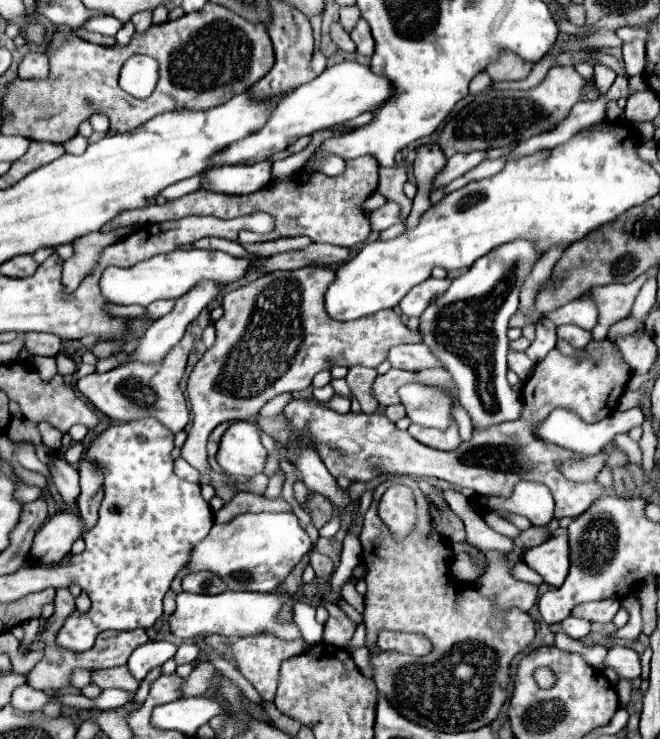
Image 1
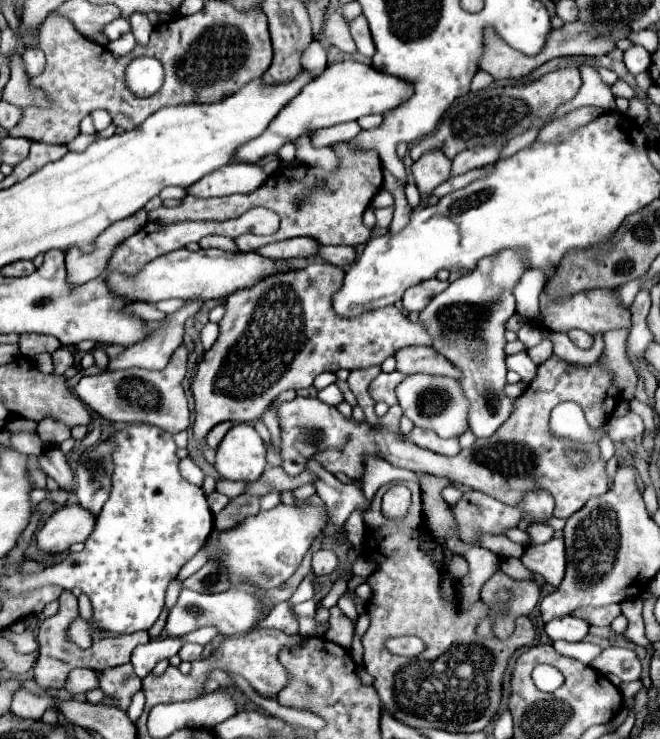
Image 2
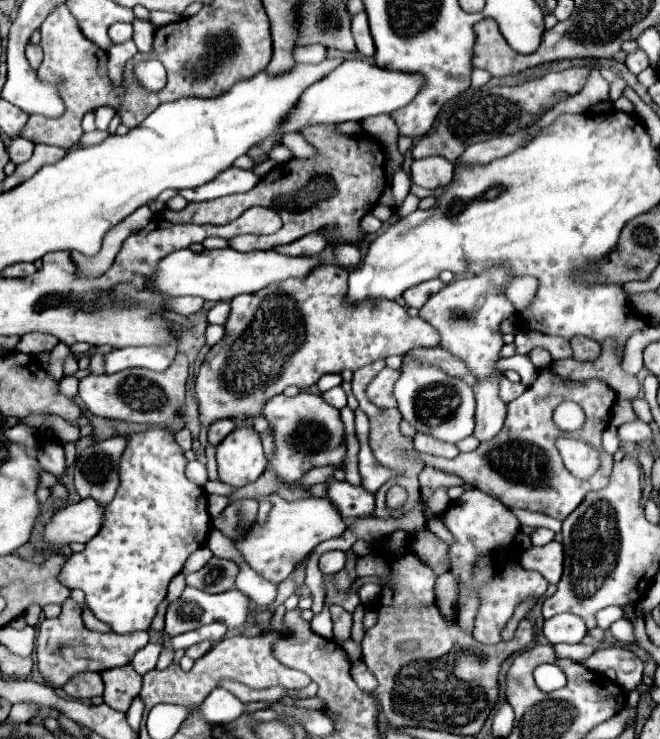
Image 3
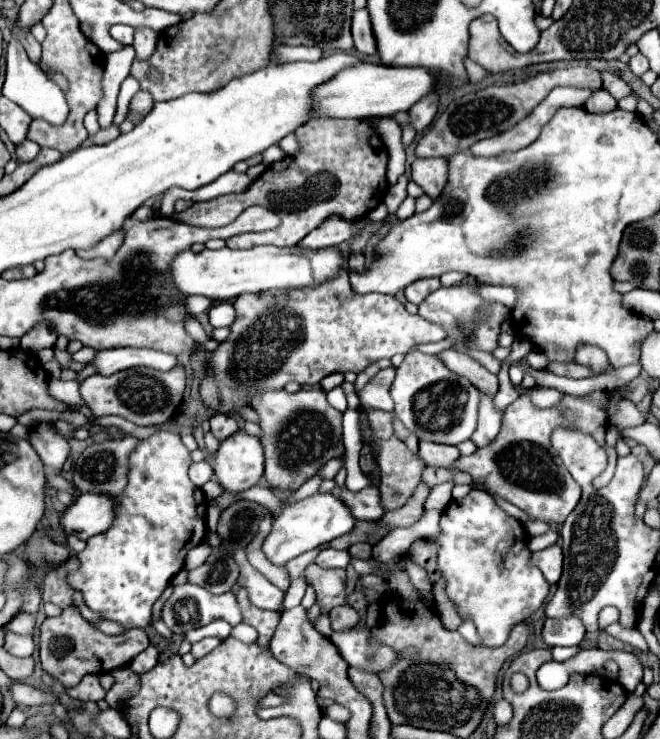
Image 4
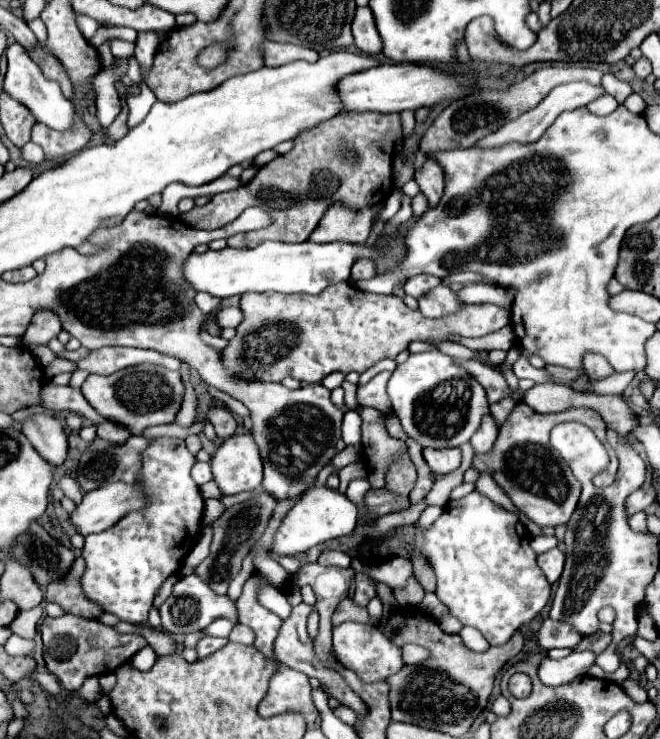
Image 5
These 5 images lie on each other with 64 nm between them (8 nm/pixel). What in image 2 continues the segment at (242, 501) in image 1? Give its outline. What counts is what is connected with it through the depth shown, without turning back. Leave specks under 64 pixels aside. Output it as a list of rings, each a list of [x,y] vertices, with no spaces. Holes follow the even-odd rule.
[[[240,494],[236,498],[232,498],[228,502],[228,506],[224,510],[220,510],[220,514],[214,516],[214,528],[218,530],[230,530],[234,528],[238,522],[242,522],[246,516],[258,514],[260,512],[260,500],[258,496],[250,496],[250,494]]]

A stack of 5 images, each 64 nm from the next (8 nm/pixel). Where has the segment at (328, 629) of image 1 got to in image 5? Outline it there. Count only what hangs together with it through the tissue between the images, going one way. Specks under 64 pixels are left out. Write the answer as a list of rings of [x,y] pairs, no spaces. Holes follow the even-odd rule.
[[[344,598],[332,616],[332,626],[336,628],[338,624],[344,624],[344,622],[368,622],[368,620],[370,620],[370,616],[368,616],[366,608],[360,608],[360,606],[352,604],[350,598]]]

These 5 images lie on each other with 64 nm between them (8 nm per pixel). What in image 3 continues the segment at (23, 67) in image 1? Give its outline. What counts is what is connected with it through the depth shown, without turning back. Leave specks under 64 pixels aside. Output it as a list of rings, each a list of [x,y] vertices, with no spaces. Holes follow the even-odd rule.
[[[28,44],[28,46],[26,46],[26,58],[28,58],[32,70],[38,70],[40,64],[42,64],[42,58],[44,58],[42,48],[40,48],[40,46],[34,46],[34,44]]]

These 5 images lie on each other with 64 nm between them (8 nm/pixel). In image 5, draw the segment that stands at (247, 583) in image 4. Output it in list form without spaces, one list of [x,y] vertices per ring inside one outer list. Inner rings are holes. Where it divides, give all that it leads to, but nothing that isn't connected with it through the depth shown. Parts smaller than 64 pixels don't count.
[[[262,582],[260,588],[258,588],[258,602],[264,608],[272,610],[274,614],[278,614],[280,618],[288,618],[288,614],[292,610],[288,600],[286,600],[286,594],[282,590],[274,588],[272,584],[266,584],[266,582]]]

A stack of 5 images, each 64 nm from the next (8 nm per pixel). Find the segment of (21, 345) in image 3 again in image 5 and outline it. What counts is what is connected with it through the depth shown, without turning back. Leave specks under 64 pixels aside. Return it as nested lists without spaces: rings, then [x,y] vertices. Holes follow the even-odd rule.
[[[42,310],[32,318],[26,334],[22,336],[22,342],[28,348],[30,346],[48,346],[48,342],[52,338],[56,338],[60,334],[60,330],[62,330],[62,326],[60,326],[58,316],[54,312]]]

